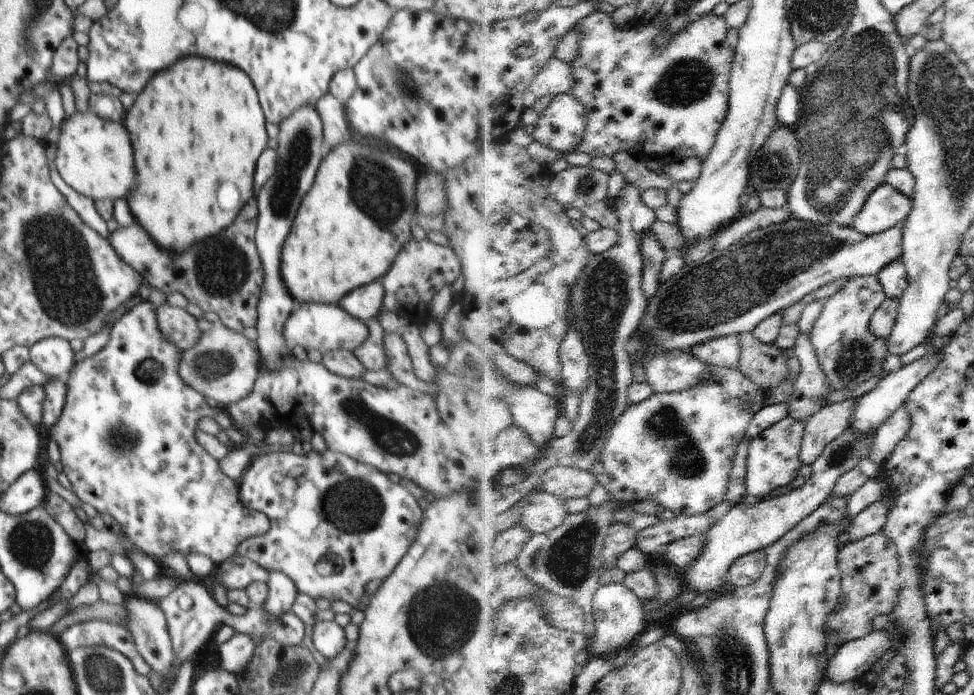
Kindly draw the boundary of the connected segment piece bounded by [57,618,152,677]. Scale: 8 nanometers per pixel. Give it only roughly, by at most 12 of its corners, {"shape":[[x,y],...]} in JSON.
{"shape":[[96,618],[57,638],[68,651],[87,646],[124,654],[142,676],[150,666],[124,624]]}

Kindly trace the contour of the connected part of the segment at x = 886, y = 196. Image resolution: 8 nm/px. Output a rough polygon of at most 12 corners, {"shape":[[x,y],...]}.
{"shape":[[887,182],[856,217],[868,236],[905,224],[913,198]]}

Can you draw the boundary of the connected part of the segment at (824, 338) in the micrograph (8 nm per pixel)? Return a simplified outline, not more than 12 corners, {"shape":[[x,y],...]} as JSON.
{"shape":[[878,275],[825,301],[811,337],[832,390],[882,374],[889,340],[871,322]]}

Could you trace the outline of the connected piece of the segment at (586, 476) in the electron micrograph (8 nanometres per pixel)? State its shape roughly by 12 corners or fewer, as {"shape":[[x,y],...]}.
{"shape":[[559,464],[540,478],[546,493],[565,499],[594,492],[592,471]]}

